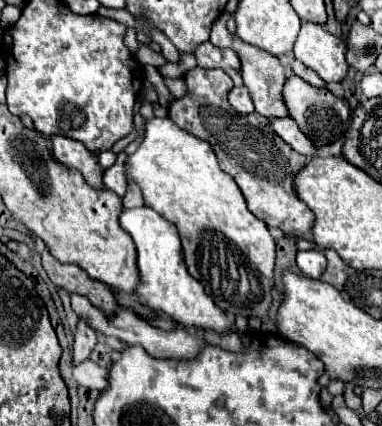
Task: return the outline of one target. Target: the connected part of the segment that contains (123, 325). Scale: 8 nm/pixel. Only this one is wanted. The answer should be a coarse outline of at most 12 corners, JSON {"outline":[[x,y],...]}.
{"outline":[[87,297],[71,307],[97,333],[159,359],[195,359],[207,345],[183,327],[163,331],[121,307],[107,319]]}

